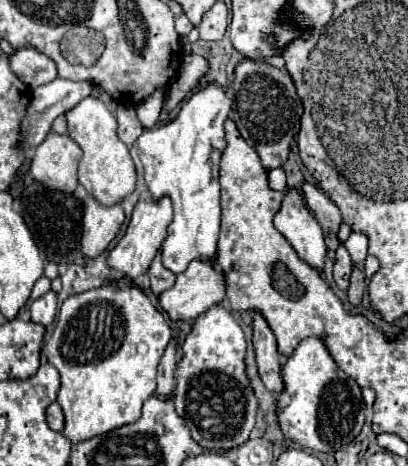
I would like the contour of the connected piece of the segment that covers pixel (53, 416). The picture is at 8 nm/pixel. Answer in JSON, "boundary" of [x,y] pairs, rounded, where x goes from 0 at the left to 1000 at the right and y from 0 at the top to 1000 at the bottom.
{"boundary":[[[130,863],[120,876],[115,876],[115,910],[125,923],[135,927],[150,927],[159,918],[159,897],[154,897],[154,880],[140,863]]]}

